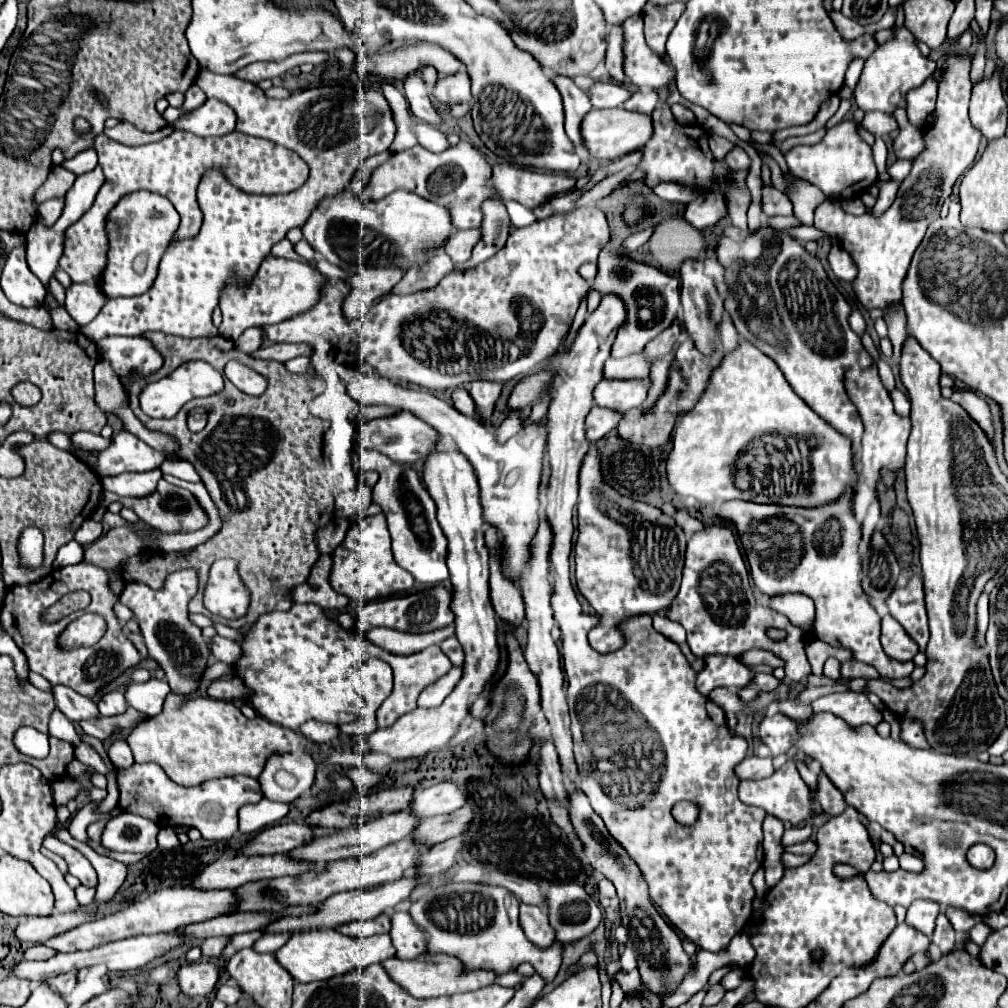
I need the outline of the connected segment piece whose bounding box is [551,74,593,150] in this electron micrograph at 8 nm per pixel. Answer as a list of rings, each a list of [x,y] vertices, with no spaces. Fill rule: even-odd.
[[[553,76],[551,78],[553,84],[557,86],[557,90],[563,96],[563,108],[565,108],[565,132],[571,138],[571,142],[575,144],[577,150],[583,150],[581,144],[581,134],[579,134],[579,124],[585,116],[585,112],[589,112],[593,106],[589,104],[587,94],[577,88],[577,84],[573,82],[573,78],[567,76]]]

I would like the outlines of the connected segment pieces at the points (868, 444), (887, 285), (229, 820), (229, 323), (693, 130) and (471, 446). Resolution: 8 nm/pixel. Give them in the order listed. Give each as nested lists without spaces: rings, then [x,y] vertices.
[[[877,366],[871,370],[859,370],[851,368],[845,372],[845,388],[853,404],[857,406],[863,424],[865,424],[865,434],[863,434],[863,452],[861,452],[861,480],[869,484],[869,488],[877,490],[877,480],[879,480],[879,470],[887,466],[891,470],[891,480],[887,486],[893,484],[893,474],[905,464],[905,446],[909,438],[909,418],[899,418],[893,410],[893,402],[889,392],[879,380]]]
[[[953,54],[945,60],[939,78],[935,120],[924,132],[924,151],[915,158],[909,176],[901,182],[895,202],[879,218],[871,214],[854,216],[843,212],[839,200],[825,200],[815,208],[815,226],[827,234],[839,234],[839,244],[857,262],[859,274],[853,282],[855,294],[865,308],[885,308],[901,300],[901,284],[911,256],[921,244],[927,226],[939,216],[943,202],[951,196],[953,184],[973,164],[982,135],[969,120],[971,54]]]
[[[81,742],[75,748],[75,758],[95,772],[101,772],[107,776],[111,770],[115,772],[117,788],[119,788],[119,800],[117,808],[119,812],[131,812],[143,818],[153,820],[161,828],[197,828],[205,840],[225,840],[231,838],[237,832],[237,810],[243,804],[253,804],[263,798],[261,788],[255,778],[249,776],[229,776],[229,778],[213,778],[207,780],[195,788],[185,788],[169,780],[161,766],[157,764],[133,764],[129,768],[115,768],[109,766],[103,756],[87,742]]]
[[[269,254],[247,286],[241,288],[239,284],[229,284],[223,288],[223,294],[219,300],[219,306],[223,312],[219,334],[235,342],[251,326],[277,324],[305,312],[309,306],[313,306],[319,300],[323,280],[325,278],[317,270],[313,270],[309,264],[277,258]]]
[[[657,104],[653,110],[653,136],[643,148],[643,158],[639,168],[647,172],[645,184],[657,186],[663,182],[679,182],[687,186],[697,186],[701,190],[709,188],[713,176],[713,154],[707,144],[707,130],[701,126],[679,126],[665,104]]]
[[[349,370],[341,378],[347,386],[349,396],[357,400],[361,406],[389,406],[389,408],[407,410],[417,418],[421,418],[423,422],[431,424],[439,434],[449,434],[457,442],[459,450],[473,464],[475,474],[479,478],[485,522],[499,528],[503,546],[507,548],[505,574],[517,582],[521,570],[529,562],[529,544],[533,540],[533,532],[537,530],[537,520],[539,520],[537,510],[539,510],[539,482],[541,482],[543,452],[545,452],[545,426],[527,424],[525,430],[509,438],[505,444],[497,444],[493,432],[483,428],[477,420],[463,416],[449,402],[429,394],[427,390],[411,390],[375,372],[365,374],[359,370]]]

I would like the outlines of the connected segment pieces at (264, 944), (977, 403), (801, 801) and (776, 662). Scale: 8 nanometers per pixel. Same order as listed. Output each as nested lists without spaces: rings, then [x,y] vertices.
[[[265,934],[253,944],[253,950],[255,952],[275,952],[275,948],[281,948],[289,940],[289,936],[291,934]]]
[[[955,390],[951,394],[953,402],[959,402],[973,420],[977,420],[977,424],[981,424],[981,428],[985,428],[987,436],[991,438],[993,434],[993,426],[991,426],[991,414],[989,414],[989,406],[983,398],[979,398],[975,392],[971,390]]]
[[[789,761],[777,769],[773,776],[765,778],[765,780],[743,780],[739,784],[739,798],[741,798],[741,802],[759,806],[767,814],[773,814],[775,818],[779,818],[783,822],[791,822],[793,826],[797,826],[801,822],[809,822],[811,818],[817,818],[823,814],[823,808],[815,800],[813,790],[803,782],[793,761]]]
[[[753,649],[753,652],[744,652],[741,656],[737,657],[743,664],[748,666],[755,666],[765,664],[772,668],[784,667],[784,662],[775,654],[771,654],[769,650]]]

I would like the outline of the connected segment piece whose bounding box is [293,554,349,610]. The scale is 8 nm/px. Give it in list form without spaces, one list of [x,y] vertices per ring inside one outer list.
[[[321,554],[317,564],[313,566],[309,578],[293,588],[293,600],[297,602],[313,602],[325,610],[341,610],[349,604],[349,596],[333,590],[329,576],[333,568],[333,558],[329,554]]]

